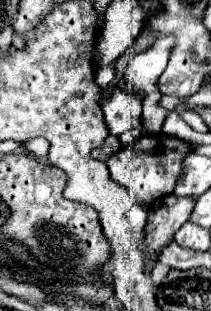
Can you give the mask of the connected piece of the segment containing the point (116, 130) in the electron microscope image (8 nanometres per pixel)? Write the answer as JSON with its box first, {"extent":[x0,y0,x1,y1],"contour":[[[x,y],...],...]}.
{"extent":[102,88,150,136],"contour":[[[114,88],[112,96],[102,106],[106,128],[112,136],[120,136],[126,130],[141,128],[142,134],[150,134],[142,125],[140,118],[140,100],[134,94],[126,94],[120,88]]]}

